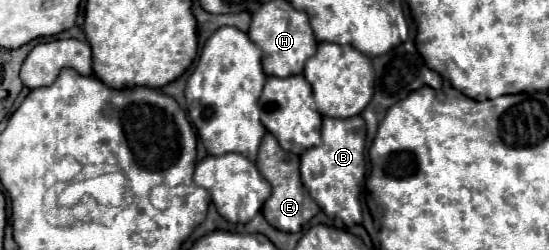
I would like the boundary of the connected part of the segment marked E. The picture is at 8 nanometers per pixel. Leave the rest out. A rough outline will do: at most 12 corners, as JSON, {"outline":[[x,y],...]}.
{"outline":[[265,134],[257,168],[271,184],[265,220],[299,232],[317,212],[299,156]]}

